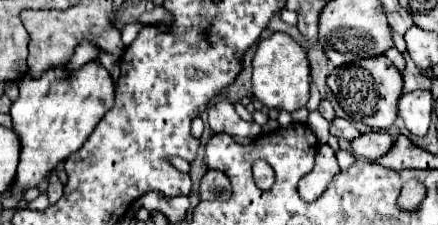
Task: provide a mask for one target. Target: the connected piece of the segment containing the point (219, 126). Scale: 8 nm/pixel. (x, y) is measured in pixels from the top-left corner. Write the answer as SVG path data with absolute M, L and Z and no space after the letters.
M220 101L208 111L208 125L214 133L228 133L232 137L250 137L256 139L262 133L262 127L258 123L246 123L238 117L234 111L234 105L230 101Z

